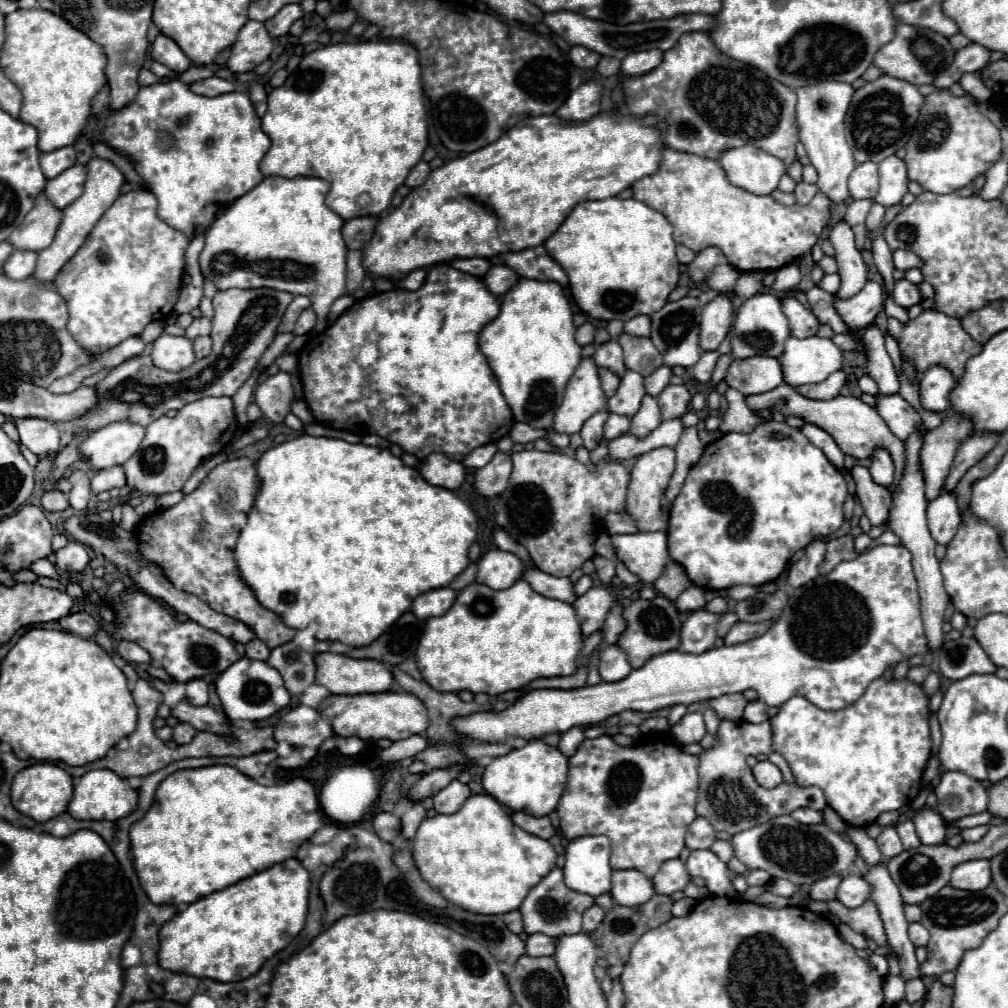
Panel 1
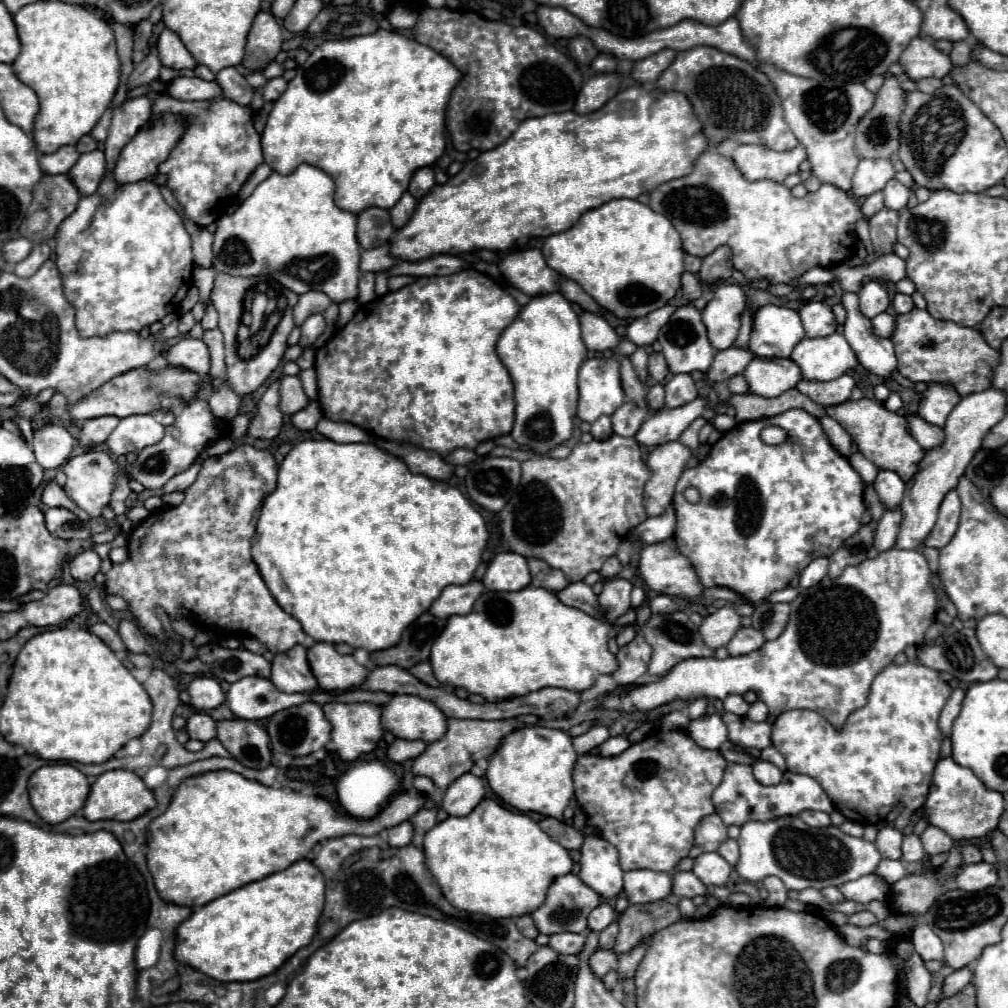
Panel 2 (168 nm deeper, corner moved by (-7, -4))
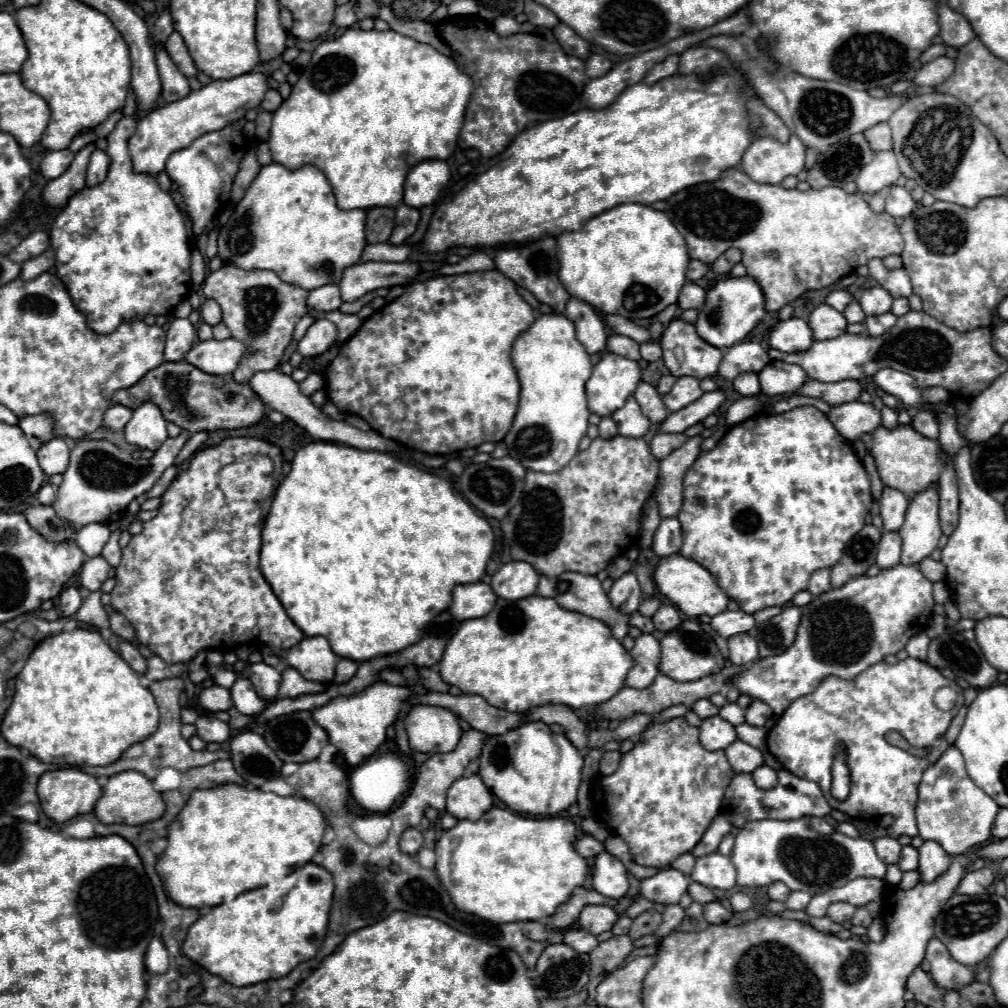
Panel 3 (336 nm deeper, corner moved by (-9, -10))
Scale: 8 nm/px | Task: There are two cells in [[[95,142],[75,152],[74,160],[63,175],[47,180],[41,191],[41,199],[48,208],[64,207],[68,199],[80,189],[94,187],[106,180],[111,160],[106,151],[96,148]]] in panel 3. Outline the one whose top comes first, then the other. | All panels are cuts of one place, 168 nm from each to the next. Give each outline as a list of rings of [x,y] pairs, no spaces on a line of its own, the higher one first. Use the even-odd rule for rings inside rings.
[[[95,142],[82,147],[75,152],[72,164],[63,175],[47,180],[47,184],[42,188],[40,200],[47,204],[48,208],[52,208],[52,205],[55,207],[54,210],[64,207],[74,193],[86,186],[87,166],[96,147]]]
[[[96,149],[92,152],[86,172],[86,186],[94,187],[98,183],[106,180],[111,160],[102,149]]]

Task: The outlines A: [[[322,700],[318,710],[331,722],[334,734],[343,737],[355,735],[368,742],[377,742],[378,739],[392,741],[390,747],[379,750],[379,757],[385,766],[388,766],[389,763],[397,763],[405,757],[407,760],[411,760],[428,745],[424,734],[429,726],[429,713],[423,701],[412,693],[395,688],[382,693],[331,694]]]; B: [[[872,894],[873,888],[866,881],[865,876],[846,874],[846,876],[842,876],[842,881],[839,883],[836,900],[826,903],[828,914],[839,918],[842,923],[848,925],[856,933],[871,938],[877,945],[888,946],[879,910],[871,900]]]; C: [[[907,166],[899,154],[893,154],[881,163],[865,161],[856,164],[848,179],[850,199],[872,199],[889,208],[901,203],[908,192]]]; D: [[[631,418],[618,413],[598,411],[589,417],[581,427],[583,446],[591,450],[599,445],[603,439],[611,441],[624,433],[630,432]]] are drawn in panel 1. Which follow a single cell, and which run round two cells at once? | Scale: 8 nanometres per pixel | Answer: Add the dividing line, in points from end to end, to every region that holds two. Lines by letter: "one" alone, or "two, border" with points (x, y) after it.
A: two, border (423, 734), (413, 734), (392, 741)
B: two, border (836, 900), (838, 899), (850, 907), (857, 906), (865, 900), (870, 900)
C: two, border (878, 164), (878, 186), (874, 200)
D: two, border (609, 412), (603, 425), (604, 437)

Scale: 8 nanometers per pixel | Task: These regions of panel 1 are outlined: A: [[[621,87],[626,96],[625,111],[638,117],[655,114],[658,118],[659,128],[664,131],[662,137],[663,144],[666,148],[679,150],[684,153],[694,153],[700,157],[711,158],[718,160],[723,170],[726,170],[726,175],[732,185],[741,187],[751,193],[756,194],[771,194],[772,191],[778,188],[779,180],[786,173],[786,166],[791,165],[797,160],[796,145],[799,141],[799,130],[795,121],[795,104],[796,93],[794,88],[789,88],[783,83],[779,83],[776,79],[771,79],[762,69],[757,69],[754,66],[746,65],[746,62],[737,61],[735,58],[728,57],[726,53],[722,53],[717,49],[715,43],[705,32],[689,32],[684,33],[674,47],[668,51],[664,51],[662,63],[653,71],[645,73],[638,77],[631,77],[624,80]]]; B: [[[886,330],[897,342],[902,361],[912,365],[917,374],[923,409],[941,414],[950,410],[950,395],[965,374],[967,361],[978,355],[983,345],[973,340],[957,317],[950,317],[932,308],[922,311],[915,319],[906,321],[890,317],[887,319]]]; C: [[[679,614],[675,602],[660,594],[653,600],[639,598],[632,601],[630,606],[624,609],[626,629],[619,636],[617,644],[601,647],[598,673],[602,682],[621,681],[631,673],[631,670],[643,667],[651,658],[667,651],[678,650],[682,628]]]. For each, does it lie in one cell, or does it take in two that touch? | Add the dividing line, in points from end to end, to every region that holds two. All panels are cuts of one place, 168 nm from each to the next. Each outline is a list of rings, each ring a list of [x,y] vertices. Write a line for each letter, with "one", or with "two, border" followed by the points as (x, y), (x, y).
A: two, border (718, 159), (728, 148), (742, 144), (752, 144), (777, 156), (786, 165)
B: two, border (917, 375), (933, 364), (936, 364), (943, 366), (957, 380)
C: two, border (617, 644), (626, 652), (629, 663), (633, 668)

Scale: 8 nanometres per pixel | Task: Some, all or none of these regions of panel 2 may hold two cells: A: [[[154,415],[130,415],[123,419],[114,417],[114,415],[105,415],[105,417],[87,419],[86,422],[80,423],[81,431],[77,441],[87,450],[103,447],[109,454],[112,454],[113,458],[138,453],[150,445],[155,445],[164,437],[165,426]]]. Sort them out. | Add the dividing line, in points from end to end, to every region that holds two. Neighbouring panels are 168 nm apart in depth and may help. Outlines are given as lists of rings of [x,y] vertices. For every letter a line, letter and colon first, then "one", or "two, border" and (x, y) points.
A: two, border (120, 419), (109, 433), (103, 447)

